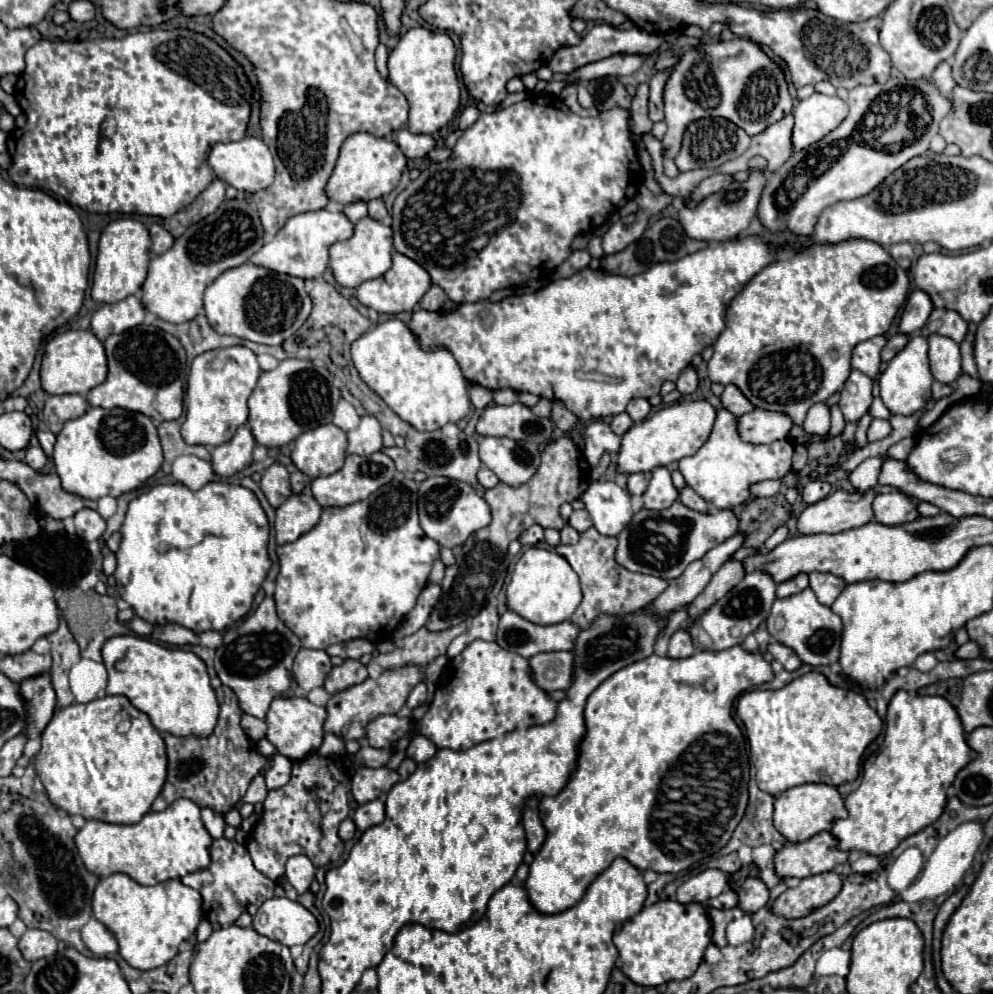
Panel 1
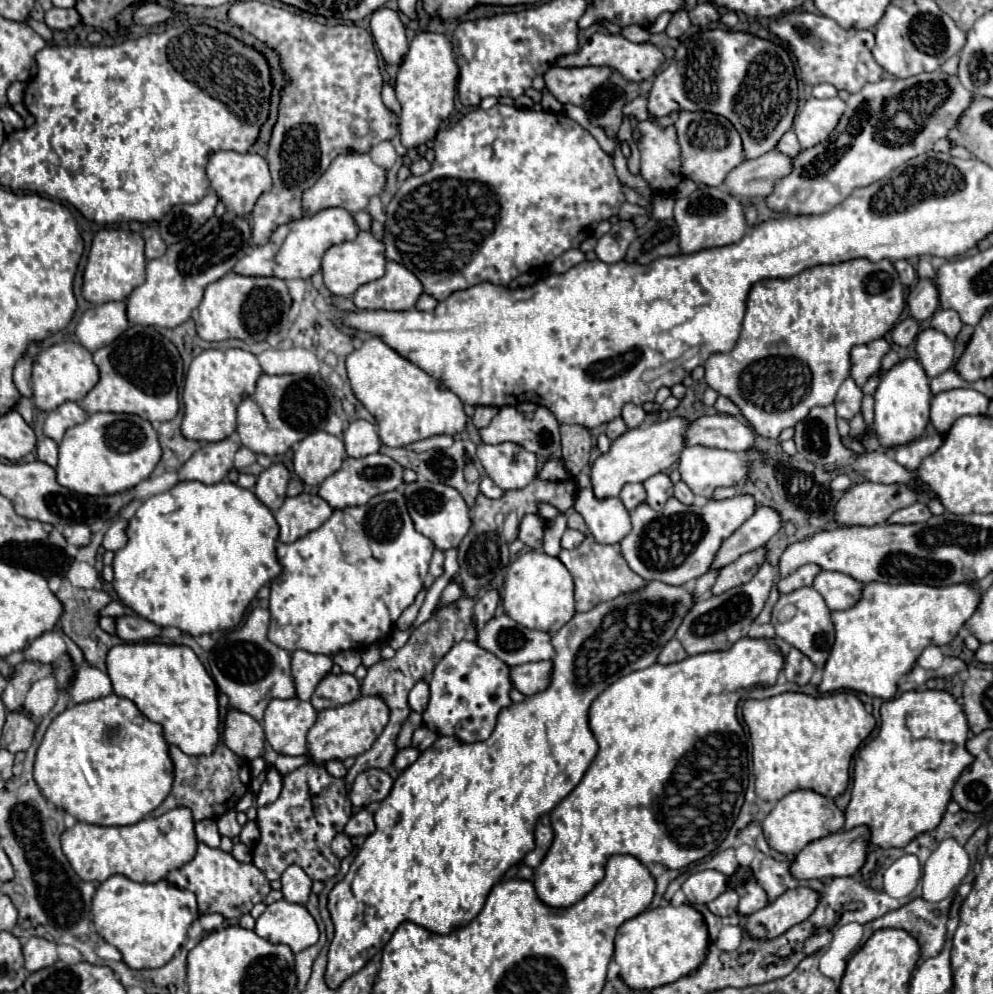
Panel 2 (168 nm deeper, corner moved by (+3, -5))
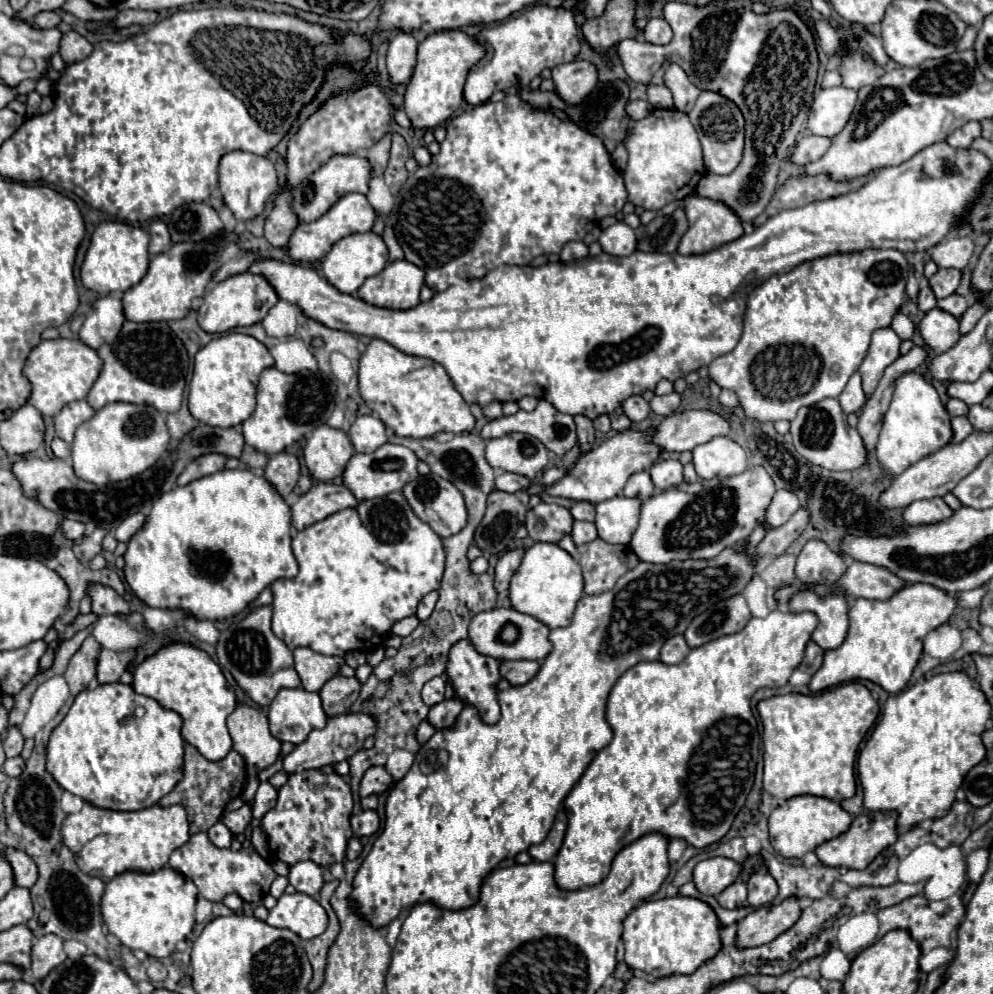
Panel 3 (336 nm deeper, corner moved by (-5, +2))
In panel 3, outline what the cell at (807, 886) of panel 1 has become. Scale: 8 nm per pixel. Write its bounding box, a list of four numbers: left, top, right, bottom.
[737,896,801,948]

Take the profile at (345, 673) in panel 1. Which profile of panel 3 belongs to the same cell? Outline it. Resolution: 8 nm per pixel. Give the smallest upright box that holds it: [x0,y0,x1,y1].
[319,674,361,716]

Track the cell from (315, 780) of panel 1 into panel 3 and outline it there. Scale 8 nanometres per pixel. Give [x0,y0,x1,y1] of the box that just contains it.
[261,770,353,866]

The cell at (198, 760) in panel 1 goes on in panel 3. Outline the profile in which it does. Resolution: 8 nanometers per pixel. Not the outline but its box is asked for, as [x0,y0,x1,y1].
[159,744,247,834]

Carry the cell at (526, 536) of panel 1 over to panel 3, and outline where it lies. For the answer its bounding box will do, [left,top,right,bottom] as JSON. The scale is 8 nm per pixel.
[527,502,573,542]

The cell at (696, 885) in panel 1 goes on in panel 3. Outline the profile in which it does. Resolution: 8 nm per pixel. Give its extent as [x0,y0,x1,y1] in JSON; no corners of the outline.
[693,858,741,896]

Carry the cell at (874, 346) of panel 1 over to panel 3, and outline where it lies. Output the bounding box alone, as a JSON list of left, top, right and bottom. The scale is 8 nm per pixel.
[859,328,901,396]

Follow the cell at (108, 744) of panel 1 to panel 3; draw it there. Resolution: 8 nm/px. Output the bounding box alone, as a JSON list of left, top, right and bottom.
[47,684,183,812]

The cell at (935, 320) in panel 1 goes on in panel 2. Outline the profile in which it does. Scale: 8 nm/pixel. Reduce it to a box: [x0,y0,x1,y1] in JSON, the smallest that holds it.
[931,309,963,339]

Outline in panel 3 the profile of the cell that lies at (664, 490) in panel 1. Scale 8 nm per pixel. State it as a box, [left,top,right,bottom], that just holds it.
[649,460,683,490]

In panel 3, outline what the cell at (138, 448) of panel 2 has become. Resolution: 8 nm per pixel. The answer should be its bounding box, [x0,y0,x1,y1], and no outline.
[71,402,169,486]

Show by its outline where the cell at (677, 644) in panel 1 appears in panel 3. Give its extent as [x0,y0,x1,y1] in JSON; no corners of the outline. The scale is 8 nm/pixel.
[661,636,689,664]

